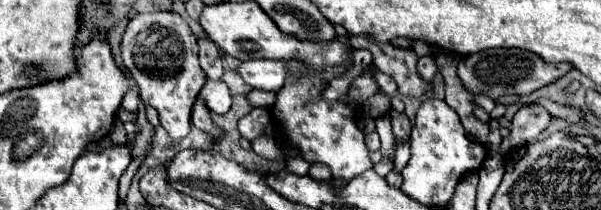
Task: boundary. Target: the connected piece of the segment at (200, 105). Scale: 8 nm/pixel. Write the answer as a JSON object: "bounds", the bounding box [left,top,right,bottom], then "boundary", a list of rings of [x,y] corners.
{"bounds":[192,98,220,134],"boundary":[[[202,98],[196,100],[196,106],[192,108],[192,124],[196,128],[202,128],[204,132],[210,132],[210,134],[220,134],[220,130],[212,124],[210,120],[210,110],[206,106],[206,102]]]}

